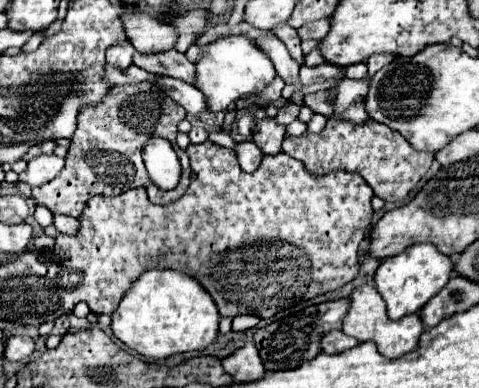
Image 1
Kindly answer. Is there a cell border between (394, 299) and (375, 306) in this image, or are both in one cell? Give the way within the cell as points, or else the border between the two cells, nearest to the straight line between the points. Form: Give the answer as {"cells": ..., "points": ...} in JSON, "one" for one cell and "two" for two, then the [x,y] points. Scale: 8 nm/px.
{"cells":"two","points":[[374,286],[383,298],[383,301],[385,301],[389,319],[398,321],[407,315],[419,314]]}

